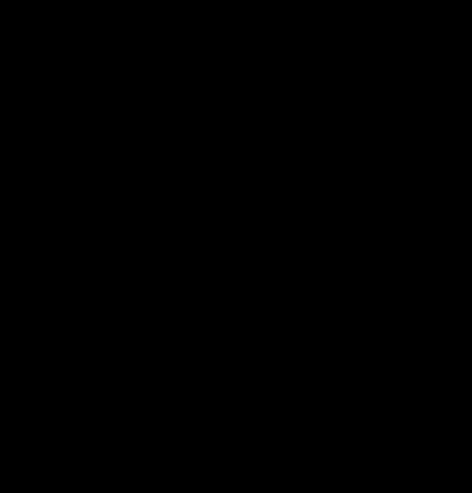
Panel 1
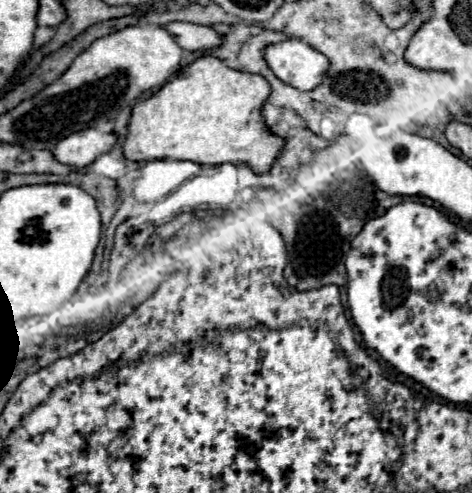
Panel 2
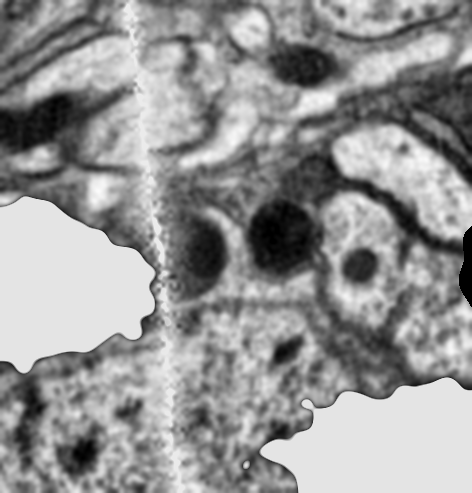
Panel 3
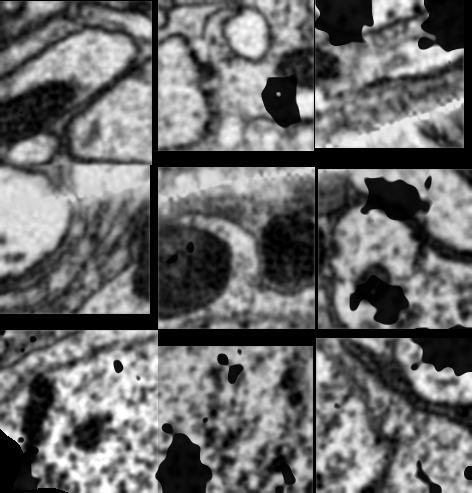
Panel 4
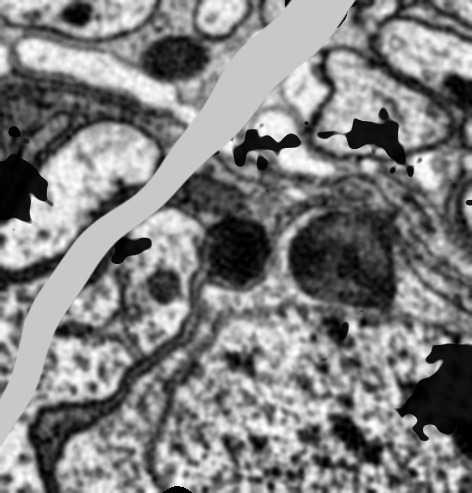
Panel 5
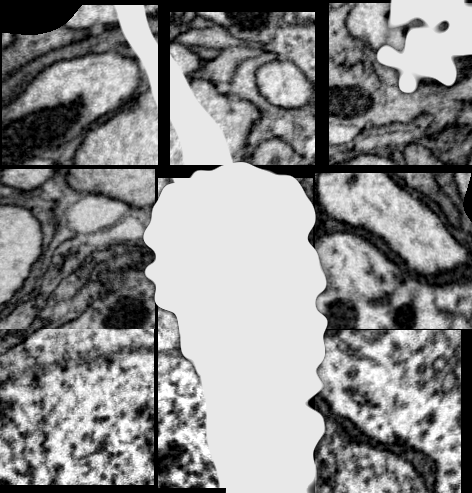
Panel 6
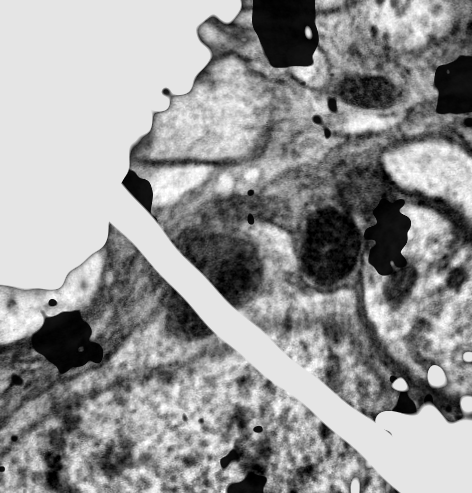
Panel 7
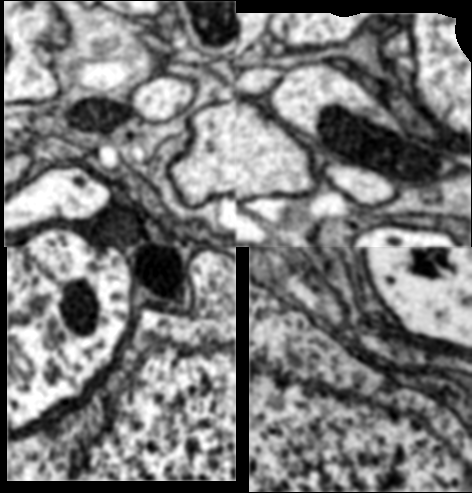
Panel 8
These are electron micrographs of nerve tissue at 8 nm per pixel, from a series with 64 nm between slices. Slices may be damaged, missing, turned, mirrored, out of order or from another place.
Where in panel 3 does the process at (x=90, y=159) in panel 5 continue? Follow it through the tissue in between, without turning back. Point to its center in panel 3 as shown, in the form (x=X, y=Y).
(x=386, y=155)

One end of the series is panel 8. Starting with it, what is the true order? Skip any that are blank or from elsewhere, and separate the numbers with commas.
8, 2, 6, 7, 4, 3, 5

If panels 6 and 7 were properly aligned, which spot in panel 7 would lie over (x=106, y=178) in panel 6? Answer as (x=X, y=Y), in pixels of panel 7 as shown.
(x=191, y=143)

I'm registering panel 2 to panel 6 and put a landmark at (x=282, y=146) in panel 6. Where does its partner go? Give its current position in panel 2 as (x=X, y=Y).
(x=290, y=122)

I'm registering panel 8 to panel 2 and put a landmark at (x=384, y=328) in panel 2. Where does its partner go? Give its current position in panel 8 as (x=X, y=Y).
(x=88, y=345)

